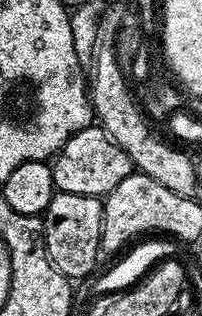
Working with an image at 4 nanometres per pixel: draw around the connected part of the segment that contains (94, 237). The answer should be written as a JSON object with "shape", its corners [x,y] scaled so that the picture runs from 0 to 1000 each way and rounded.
{"shape":[[[391,611],[267,614],[252,649],[233,649],[213,684],[223,785],[272,851],[292,851],[292,864],[312,864],[347,889],[465,867],[460,842],[500,794],[500,703],[520,665],[495,627],[411,623]]]}

